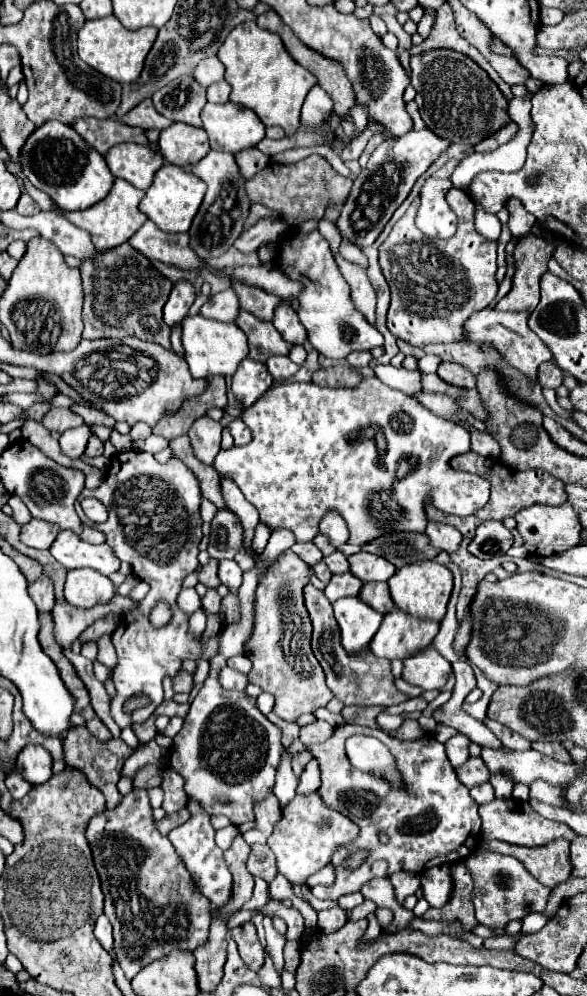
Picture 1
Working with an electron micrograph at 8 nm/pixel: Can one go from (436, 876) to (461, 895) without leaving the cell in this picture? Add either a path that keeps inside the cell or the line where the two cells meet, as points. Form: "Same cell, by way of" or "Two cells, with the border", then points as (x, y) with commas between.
Two cells, with the border (430, 907), (444, 907), (445, 903), (448, 903), (453, 888), (450, 874), (451, 865)

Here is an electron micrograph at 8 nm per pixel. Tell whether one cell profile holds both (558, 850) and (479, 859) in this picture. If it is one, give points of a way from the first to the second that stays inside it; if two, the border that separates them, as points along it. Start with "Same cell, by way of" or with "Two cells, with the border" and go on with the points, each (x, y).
Two cells, with the border (479, 845), (483, 845), (484, 848), (493, 850), (495, 853), (516, 857), (525, 865), (531, 875), (534, 875), (543, 885), (550, 887), (552, 890)

